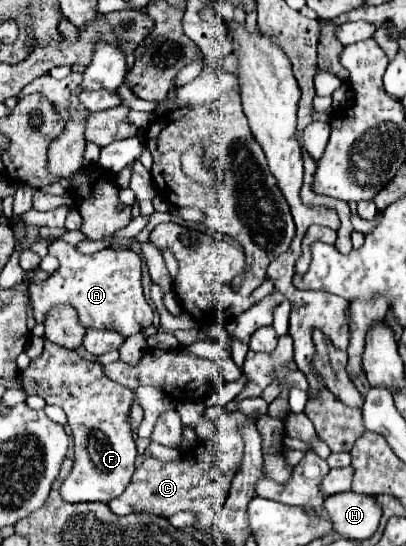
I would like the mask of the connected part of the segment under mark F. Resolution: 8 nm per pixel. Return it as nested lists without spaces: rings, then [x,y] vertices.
[[[44,339],[44,353],[30,361],[22,371],[22,387],[28,395],[40,395],[48,405],[58,405],[68,417],[74,435],[74,467],[60,485],[60,497],[70,503],[100,501],[108,503],[124,493],[134,473],[136,443],[128,425],[128,409],[132,407],[134,393],[108,379],[102,365],[86,361],[72,349],[64,349]]]

